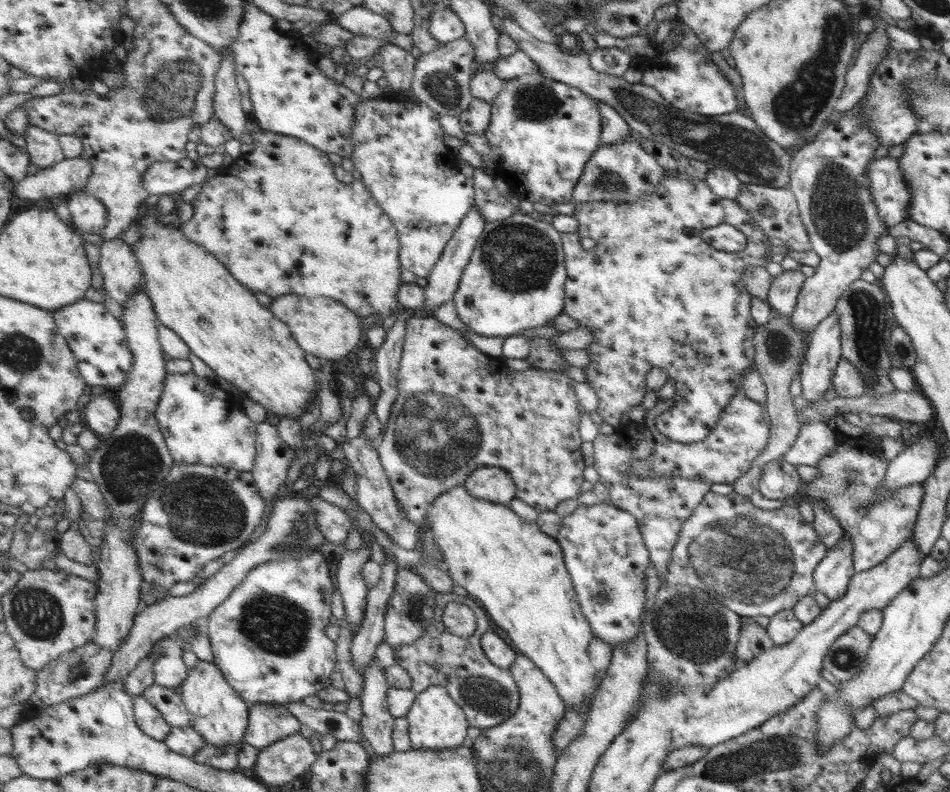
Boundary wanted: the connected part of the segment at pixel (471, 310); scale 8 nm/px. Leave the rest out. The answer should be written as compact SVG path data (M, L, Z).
M515 212L513 217L487 223L480 243L465 267L454 298L454 306L461 322L478 335L507 338L527 328L545 326L563 313L568 269L561 234L552 223L535 220L524 212Z

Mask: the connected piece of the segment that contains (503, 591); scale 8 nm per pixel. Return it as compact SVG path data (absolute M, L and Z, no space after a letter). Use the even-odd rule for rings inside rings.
M465 485L439 495L429 508L427 523L433 529L436 544L444 555L444 568L451 573L453 581L470 596L481 600L495 625L508 634L514 650L526 655L552 680L567 707L581 712L584 702L594 696L600 684L589 653L596 636L581 612L580 600L556 537L543 532L537 522L523 520L508 505L471 496Z

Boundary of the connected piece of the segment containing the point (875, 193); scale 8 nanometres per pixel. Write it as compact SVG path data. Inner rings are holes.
M877 158L867 164L865 172L878 219L889 227L908 219L910 196L897 159Z

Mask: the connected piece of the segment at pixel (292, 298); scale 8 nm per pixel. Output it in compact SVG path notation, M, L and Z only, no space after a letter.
M283 295L275 297L270 308L279 320L289 325L300 346L316 357L329 361L343 359L363 340L361 317L338 300L323 295L314 299L307 296Z

